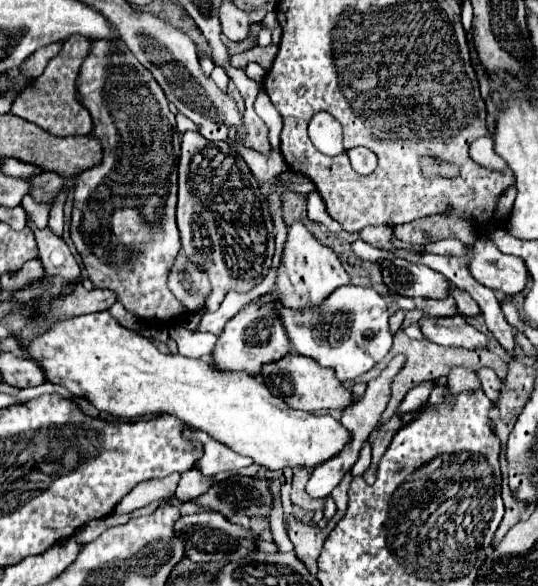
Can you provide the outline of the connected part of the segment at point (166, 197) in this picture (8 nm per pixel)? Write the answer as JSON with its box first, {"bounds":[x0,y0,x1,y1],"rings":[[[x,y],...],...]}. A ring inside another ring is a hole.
{"bounds":[70,37,188,327],"rings":[[[120,37],[112,41],[90,41],[90,55],[82,63],[76,89],[78,101],[92,115],[94,135],[104,145],[104,159],[94,169],[88,169],[76,177],[70,237],[84,261],[88,277],[96,287],[116,291],[118,301],[152,327],[158,327],[158,323],[170,325],[188,313],[166,287],[168,269],[180,251],[180,233],[176,227],[180,133],[174,127],[174,113],[168,109],[168,99],[162,87],[130,53]]]}

